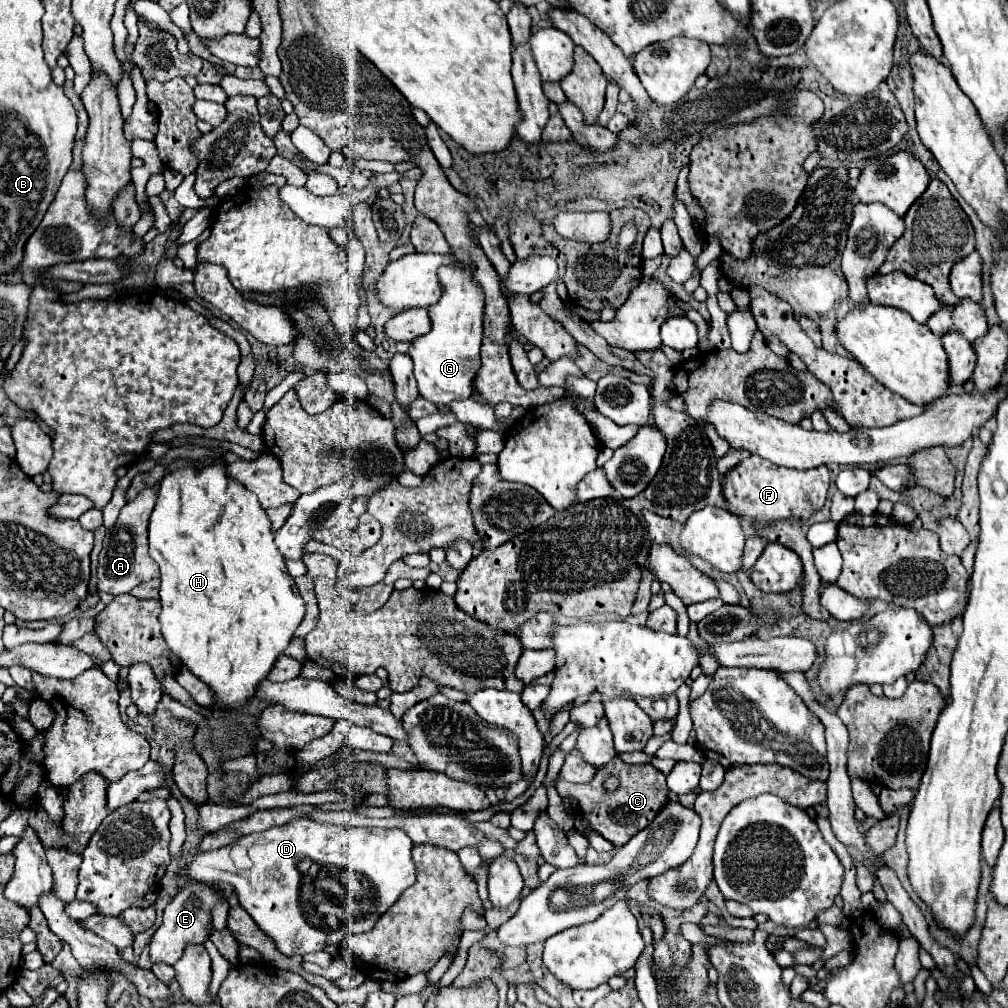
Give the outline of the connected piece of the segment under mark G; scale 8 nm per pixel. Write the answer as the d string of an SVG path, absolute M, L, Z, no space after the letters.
M453 262L437 270L443 288L441 298L429 310L431 332L411 342L407 354L415 364L419 394L433 404L449 404L453 400L471 398L471 380L475 378L481 360L479 348L483 338L483 290L473 280L473 268Z

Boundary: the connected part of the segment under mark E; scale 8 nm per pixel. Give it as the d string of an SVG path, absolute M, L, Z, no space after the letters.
M189 884L185 890L181 890L171 904L165 908L165 916L163 916L163 924L159 926L159 930L155 932L151 944L149 944L149 958L151 964L175 964L181 954L183 954L183 942L199 942L203 944L205 936L207 936L207 926L211 922L211 908L215 906L215 902L219 900L219 894L211 892L211 888L207 888L205 884Z

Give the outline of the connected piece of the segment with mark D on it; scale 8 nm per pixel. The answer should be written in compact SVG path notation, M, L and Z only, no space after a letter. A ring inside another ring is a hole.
M307 818L293 820L291 824L275 826L263 832L255 832L235 840L233 844L201 852L187 870L181 870L183 876L195 878L199 882L227 882L235 888L239 904L249 912L255 924L275 942L275 946L286 956L319 952L325 944L339 946L339 942L351 932L367 932L375 926L375 920L387 912L397 898L415 882L415 864L409 858L413 848L411 838L405 830L393 828L343 828L333 824L317 824ZM239 848L239 858L243 866L235 866L233 850ZM343 866L355 874L361 874L371 890L375 892L377 902L343 902Z

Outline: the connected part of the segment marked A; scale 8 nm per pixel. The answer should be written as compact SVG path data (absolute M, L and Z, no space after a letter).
M159 482L155 486L149 486L147 490L141 490L137 498L127 502L127 506L121 510L117 524L111 530L107 530L103 540L103 550L99 552L99 568L97 568L97 578L99 578L97 586L101 592L119 596L129 592L137 584L159 576L159 566L155 566L153 558L149 558L147 552L147 526L149 526L149 516L157 502L157 492L159 492Z

